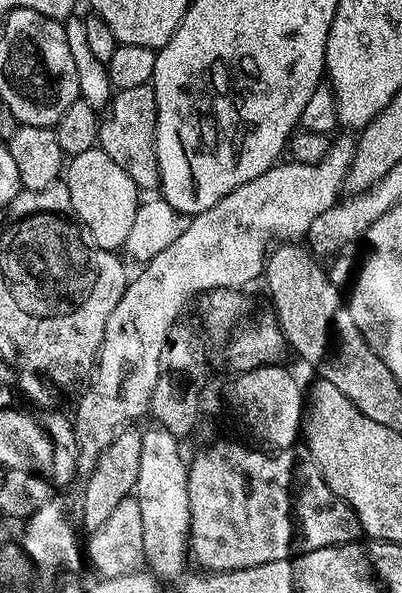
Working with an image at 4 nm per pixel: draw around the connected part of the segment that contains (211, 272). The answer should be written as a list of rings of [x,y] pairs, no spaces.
[[[351,135],[339,136],[329,143],[327,154],[316,164],[277,162],[270,170],[258,174],[258,178],[242,182],[238,190],[230,190],[230,194],[226,194],[222,202],[214,202],[210,210],[202,210],[202,214],[191,217],[185,223],[182,234],[178,234],[178,238],[174,238],[174,242],[170,242],[166,250],[147,260],[141,267],[144,269],[137,276],[135,273],[129,279],[118,306],[114,306],[114,310],[110,310],[110,318],[106,318],[98,363],[87,381],[88,389],[81,394],[76,412],[72,416],[74,438],[78,438],[77,477],[87,478],[94,470],[102,450],[106,450],[106,446],[114,442],[121,430],[135,425],[135,420],[147,413],[150,394],[154,394],[154,382],[158,380],[160,373],[162,346],[166,346],[168,331],[181,319],[180,311],[183,310],[184,303],[192,295],[195,297],[197,294],[207,294],[218,288],[241,290],[240,288],[254,283],[256,279],[259,281],[265,275],[265,260],[273,245],[277,242],[303,241],[310,230],[310,222],[314,222],[318,214],[330,210],[338,203],[348,167],[356,153],[355,139]]]

